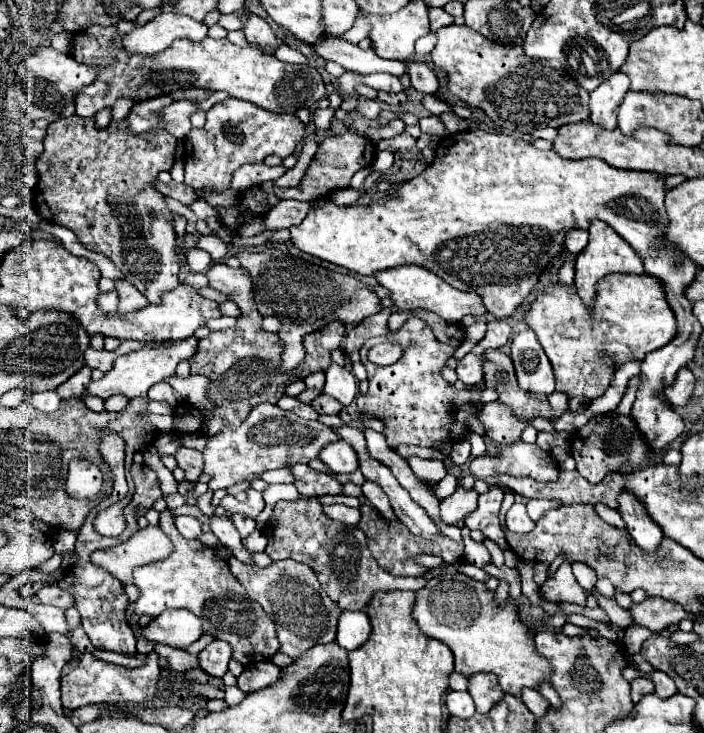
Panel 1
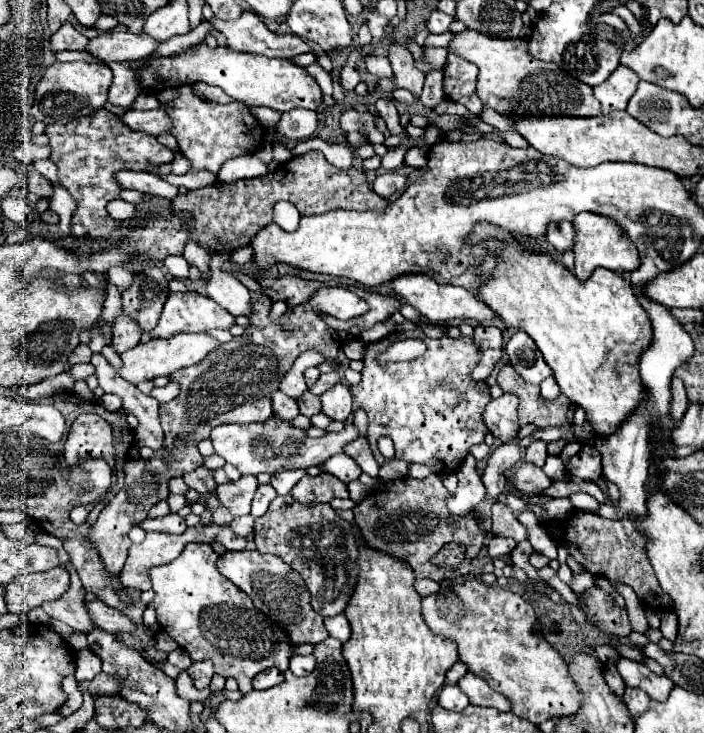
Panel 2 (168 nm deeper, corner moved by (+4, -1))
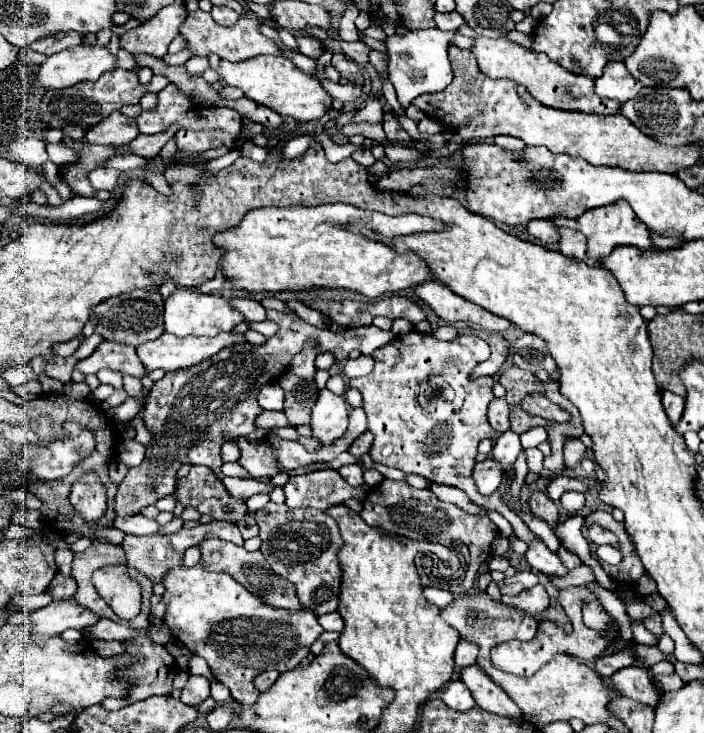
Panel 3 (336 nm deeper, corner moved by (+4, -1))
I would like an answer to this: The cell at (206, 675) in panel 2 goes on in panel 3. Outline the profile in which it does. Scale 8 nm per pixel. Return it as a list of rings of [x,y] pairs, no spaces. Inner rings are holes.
[[[190,676],[188,684],[182,690],[180,700],[192,708],[198,708],[210,696],[210,680],[204,676]]]

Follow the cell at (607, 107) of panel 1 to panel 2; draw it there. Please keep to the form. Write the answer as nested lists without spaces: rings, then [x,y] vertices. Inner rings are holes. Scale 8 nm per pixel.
[[[618,66],[614,74],[606,82],[594,88],[594,98],[602,104],[602,114],[610,114],[614,110],[626,110],[630,96],[636,92],[640,78],[628,70],[626,66]]]

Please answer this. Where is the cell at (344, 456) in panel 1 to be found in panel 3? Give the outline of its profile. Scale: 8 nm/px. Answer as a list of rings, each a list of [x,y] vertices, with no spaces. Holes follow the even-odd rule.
[[[354,464],[354,466],[342,466],[340,470],[340,476],[350,484],[350,486],[362,486],[364,484],[364,480],[362,480],[362,468],[358,466],[358,464]]]

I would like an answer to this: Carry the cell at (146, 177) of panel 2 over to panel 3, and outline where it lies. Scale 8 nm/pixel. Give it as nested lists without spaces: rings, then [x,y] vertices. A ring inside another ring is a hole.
[[[100,166],[100,168],[90,170],[86,176],[88,176],[92,188],[96,188],[96,190],[114,190],[116,184],[118,184],[120,172],[118,172],[118,170],[110,170],[110,168]]]

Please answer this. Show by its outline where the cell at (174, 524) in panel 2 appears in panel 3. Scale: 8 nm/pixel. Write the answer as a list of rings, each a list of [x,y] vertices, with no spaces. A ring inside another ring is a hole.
[[[134,514],[130,518],[120,518],[116,516],[112,522],[114,528],[122,530],[124,534],[134,534],[134,536],[148,536],[148,534],[156,534],[158,532],[158,524],[156,520],[148,520],[142,514]]]

